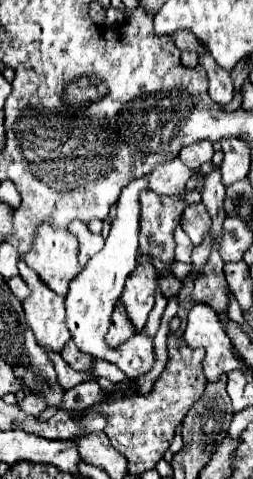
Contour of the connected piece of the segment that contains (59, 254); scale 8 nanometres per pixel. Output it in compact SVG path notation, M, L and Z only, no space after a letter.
M45 219L41 227L37 227L35 237L33 237L33 247L29 253L25 253L21 259L37 271L37 275L59 295L65 295L69 289L71 279L81 271L81 265L77 261L77 237L69 233L67 227L53 227L53 219Z

